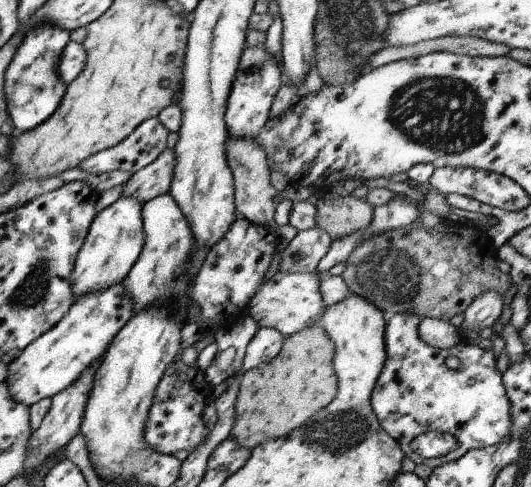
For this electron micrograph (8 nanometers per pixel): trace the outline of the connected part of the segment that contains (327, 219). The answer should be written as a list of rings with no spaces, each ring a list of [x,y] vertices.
[[[345,196],[333,201],[319,199],[316,203],[316,225],[328,232],[333,240],[344,234],[366,230],[373,219],[374,206],[365,198]]]

